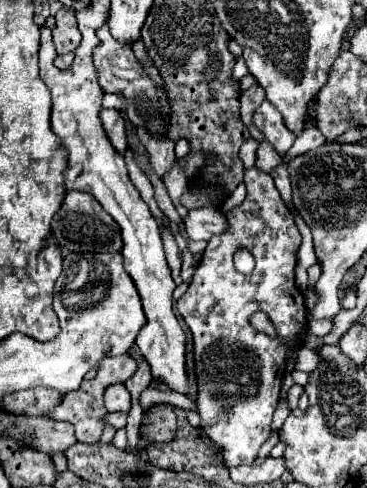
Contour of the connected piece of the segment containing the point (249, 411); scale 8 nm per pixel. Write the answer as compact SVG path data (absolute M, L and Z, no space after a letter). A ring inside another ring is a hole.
M252 167L244 173L244 183L248 191L246 199L242 201L242 205L234 207L226 215L230 223L228 231L222 235L214 235L208 241L208 247L204 249L202 259L196 265L188 291L176 301L178 313L184 317L194 343L194 371L198 385L196 409L200 415L200 423L202 429L218 425L220 439L216 445L220 445L222 449L226 467L250 465L256 461L258 449L272 433L272 413L280 399L280 387L286 375L286 361L292 351L290 341L300 341L300 337L308 333L308 309L304 305L304 295L300 293L294 281L296 253L302 243L302 237L294 225L292 213L282 201L274 185L274 179L268 173L262 173L256 167ZM240 247L246 247L256 259L256 269L250 275L240 275L234 269L232 255ZM254 311L268 313L278 331L274 339L250 327L248 319Z

